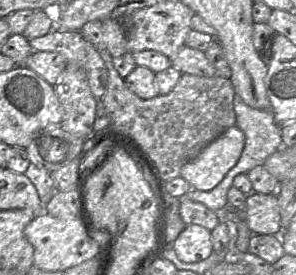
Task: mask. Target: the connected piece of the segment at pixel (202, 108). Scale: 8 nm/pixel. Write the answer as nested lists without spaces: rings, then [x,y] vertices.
[[[97,49],[108,73],[107,89],[100,99],[109,124],[117,131],[129,134],[156,163],[165,181],[180,176],[182,166],[193,160],[225,130],[235,126],[235,91],[230,79],[220,76],[201,77],[183,73],[171,92],[151,99],[141,99],[126,85],[113,65],[106,49]]]

